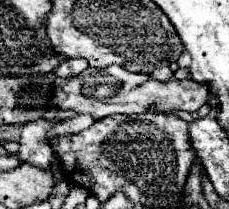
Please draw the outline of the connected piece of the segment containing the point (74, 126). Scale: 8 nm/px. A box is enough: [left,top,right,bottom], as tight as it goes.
[46,115,94,143]

